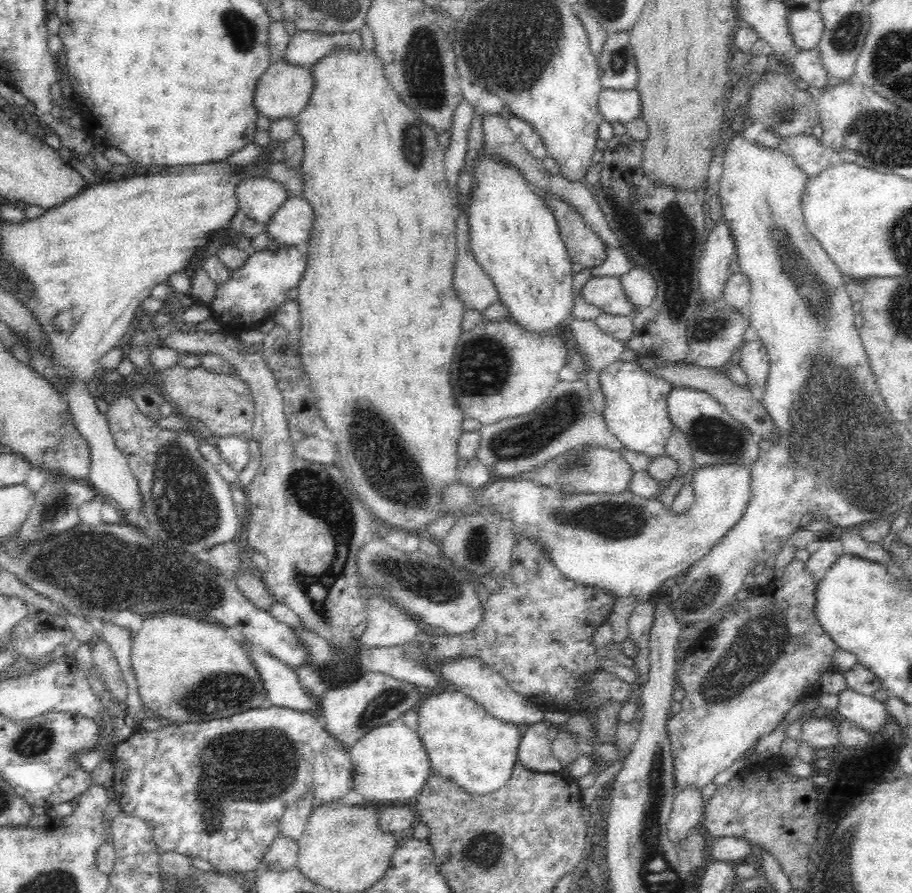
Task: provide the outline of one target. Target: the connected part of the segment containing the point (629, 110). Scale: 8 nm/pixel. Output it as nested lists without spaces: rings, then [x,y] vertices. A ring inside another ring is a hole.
[[[603,89],[600,93],[598,106],[604,120],[625,124],[641,116],[642,97],[639,90]]]

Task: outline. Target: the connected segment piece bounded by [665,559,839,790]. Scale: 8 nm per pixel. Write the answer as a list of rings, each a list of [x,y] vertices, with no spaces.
[[[793,559],[790,564],[785,566],[782,570],[778,569],[772,582],[766,586],[755,587],[753,590],[746,593],[748,598],[734,606],[730,616],[723,616],[721,620],[715,619],[713,626],[706,627],[694,643],[687,648],[687,653],[681,656],[679,665],[677,666],[676,678],[679,686],[686,689],[686,696],[680,701],[681,709],[676,714],[671,714],[667,720],[667,733],[672,746],[674,756],[674,769],[678,789],[683,786],[696,786],[700,790],[714,782],[716,774],[720,774],[732,766],[742,754],[746,751],[753,750],[756,743],[763,738],[765,734],[770,734],[780,722],[784,722],[784,718],[788,716],[788,712],[801,702],[806,696],[814,696],[819,693],[820,678],[824,674],[835,671],[834,663],[832,663],[832,656],[838,645],[828,633],[824,630],[820,619],[816,617],[816,590],[819,588],[820,579],[808,571],[806,563],[802,560]]]

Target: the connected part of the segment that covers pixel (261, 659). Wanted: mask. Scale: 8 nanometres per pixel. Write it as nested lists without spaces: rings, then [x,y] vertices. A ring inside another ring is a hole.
[[[245,641],[242,645],[246,647],[250,658],[256,663],[260,677],[264,681],[269,704],[302,712],[319,710],[320,698],[302,686],[295,669],[280,662],[271,654],[261,654],[250,649],[250,645],[247,645]]]

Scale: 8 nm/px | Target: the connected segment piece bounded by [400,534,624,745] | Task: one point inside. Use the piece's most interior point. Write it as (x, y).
(537, 631)

